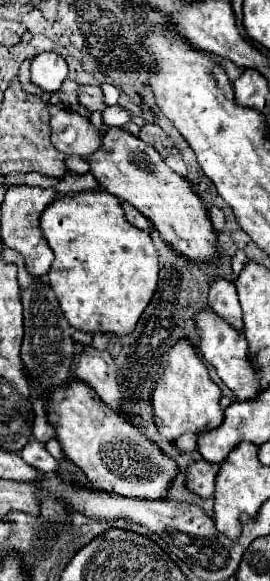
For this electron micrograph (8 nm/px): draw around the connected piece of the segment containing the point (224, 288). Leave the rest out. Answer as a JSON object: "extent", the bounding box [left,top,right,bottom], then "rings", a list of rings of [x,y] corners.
{"extent":[208,277,242,333],"rings":[[[224,277],[214,279],[208,293],[208,301],[210,301],[212,311],[216,311],[226,323],[232,323],[232,327],[236,327],[236,331],[242,333],[242,315],[240,315],[242,309],[238,303],[234,283],[226,281]]]}

